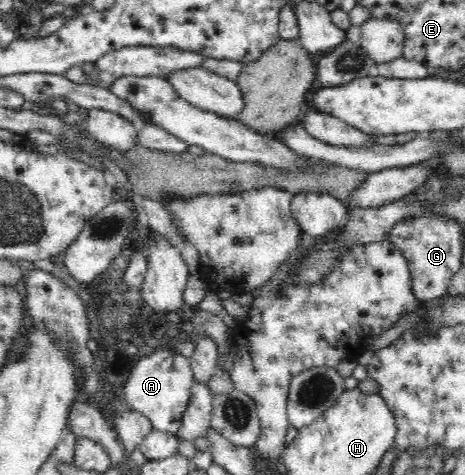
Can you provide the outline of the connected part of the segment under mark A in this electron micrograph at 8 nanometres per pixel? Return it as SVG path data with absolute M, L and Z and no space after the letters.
M164 347L142 357L131 370L124 385L127 404L132 411L142 413L151 421L153 430L177 434L182 424L184 410L192 396L195 378L189 359L172 347Z

